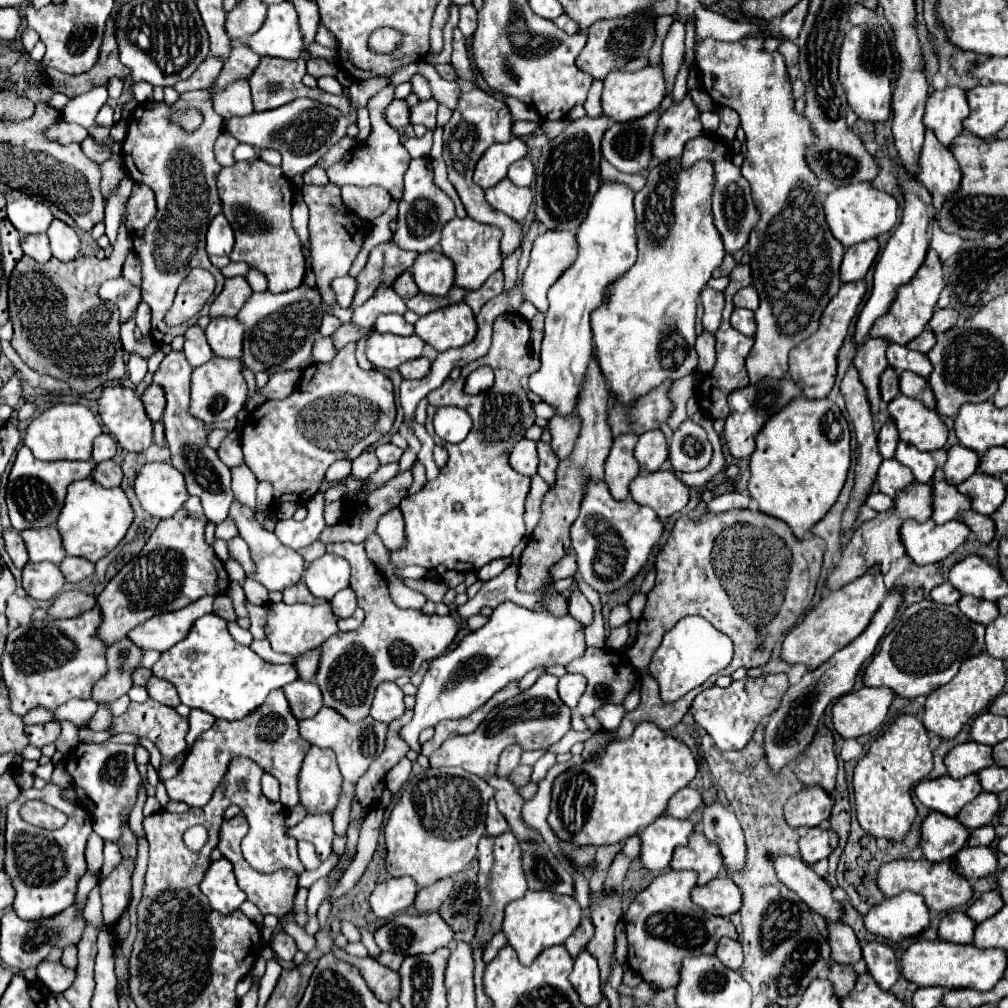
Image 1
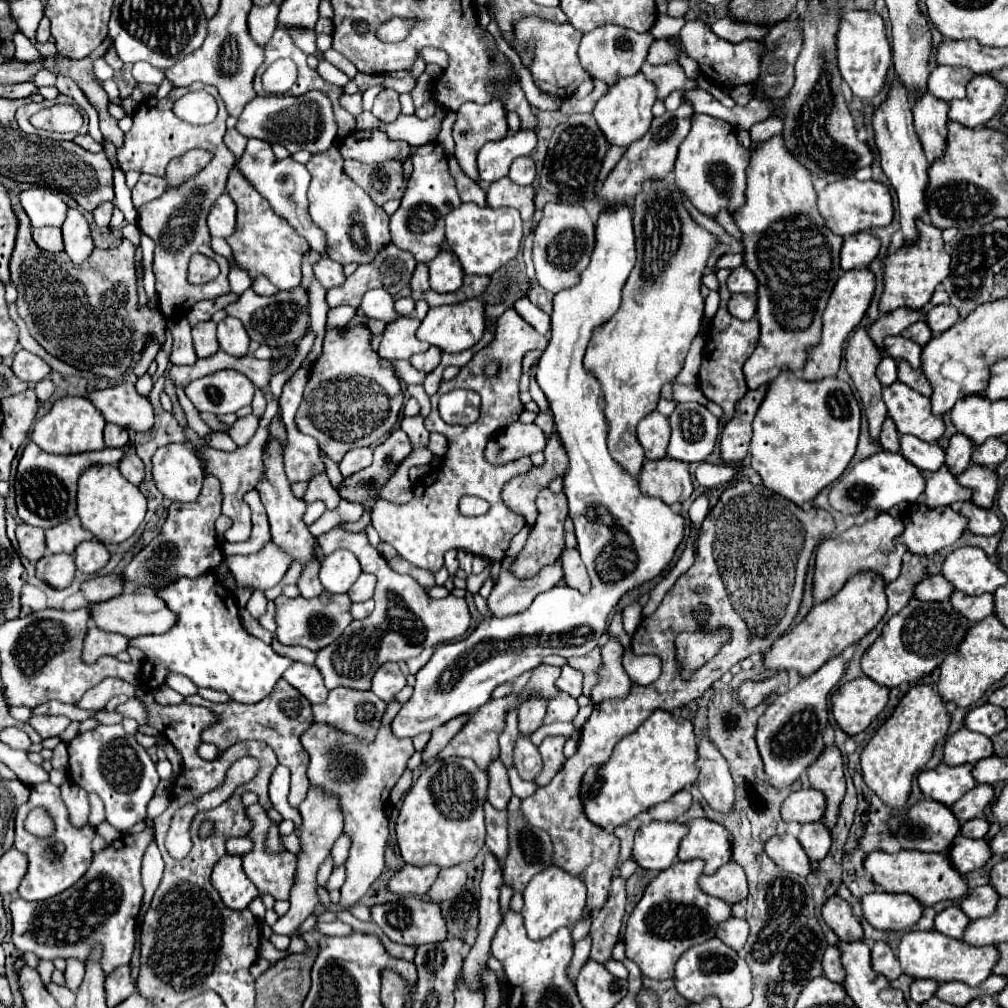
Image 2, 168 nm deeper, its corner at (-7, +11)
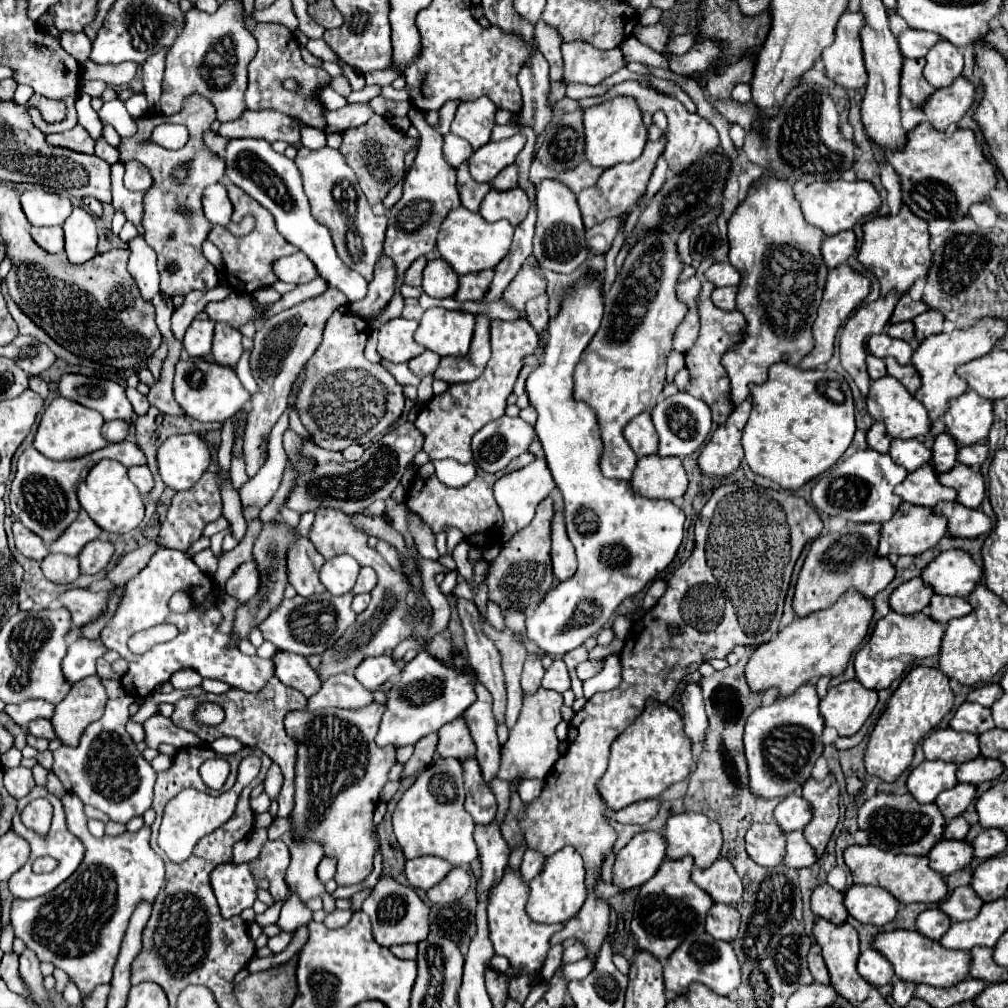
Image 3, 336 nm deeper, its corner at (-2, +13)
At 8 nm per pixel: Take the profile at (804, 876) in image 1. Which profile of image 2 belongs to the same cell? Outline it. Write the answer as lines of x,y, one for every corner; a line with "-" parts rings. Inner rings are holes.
789,833
767,839
765,853
779,865
779,869
787,873
797,873
801,877
809,877
811,873
815,873
811,859
807,857
799,841

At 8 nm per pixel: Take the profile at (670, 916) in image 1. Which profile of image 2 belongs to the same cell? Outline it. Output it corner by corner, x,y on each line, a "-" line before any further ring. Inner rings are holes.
677,861
675,865
663,869
645,889
641,901
635,905
633,913
627,919
625,941
627,957
639,965
645,977
665,981
673,979
675,963
679,955
707,939
715,937
717,925
731,917
731,907
705,895
697,885
697,877
703,873
703,861

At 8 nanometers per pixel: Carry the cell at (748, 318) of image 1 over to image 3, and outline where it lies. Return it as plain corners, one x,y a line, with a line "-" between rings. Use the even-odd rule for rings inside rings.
718,287
712,291
712,303
724,311
734,311
736,293
738,293
738,287

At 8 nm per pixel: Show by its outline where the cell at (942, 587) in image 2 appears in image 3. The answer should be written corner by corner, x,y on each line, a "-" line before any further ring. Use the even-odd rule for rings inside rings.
914,577
896,589
890,595
888,603
890,603
890,609
900,615
914,615
930,603
932,595
934,595
932,591
926,591
926,587
922,587
922,579

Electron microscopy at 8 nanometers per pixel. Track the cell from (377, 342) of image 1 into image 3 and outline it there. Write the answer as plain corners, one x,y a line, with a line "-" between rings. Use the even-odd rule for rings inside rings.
392,319
380,329
378,339
378,353
380,357
392,363
408,363
410,359
424,353
424,349
412,339
414,331
418,329
418,321
414,319

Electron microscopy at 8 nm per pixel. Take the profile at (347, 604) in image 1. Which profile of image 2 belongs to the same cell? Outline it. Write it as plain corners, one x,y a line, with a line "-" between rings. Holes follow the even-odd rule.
361,573
359,579
351,585
347,595
349,595
351,601
367,601
367,599
373,597
373,589
375,589
375,577

